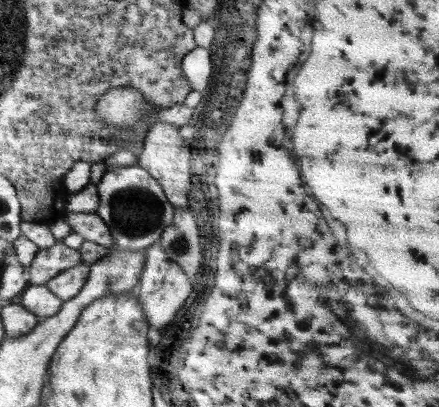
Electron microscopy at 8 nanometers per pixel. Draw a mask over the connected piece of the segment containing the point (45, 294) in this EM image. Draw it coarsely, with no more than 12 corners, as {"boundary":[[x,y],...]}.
{"boundary":[[46,284],[28,285],[22,306],[40,322],[64,302]]}

